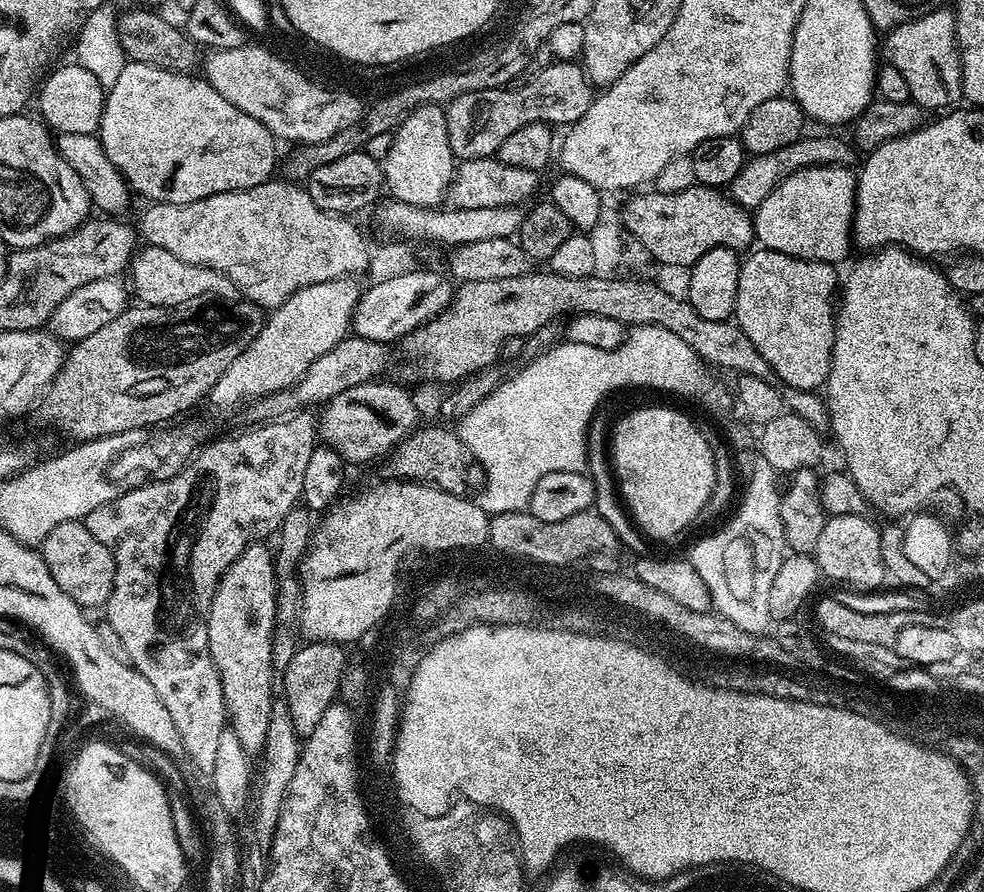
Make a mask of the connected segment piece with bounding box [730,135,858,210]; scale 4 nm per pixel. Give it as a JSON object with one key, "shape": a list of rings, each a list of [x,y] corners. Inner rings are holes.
{"shape":[[[810,136],[790,142],[790,146],[782,146],[782,150],[777,152],[761,156],[748,156],[738,178],[730,185],[732,199],[743,208],[755,210],[762,206],[762,202],[766,202],[766,198],[772,191],[778,186],[782,186],[782,182],[786,182],[786,178],[798,174],[798,170],[817,168],[827,164],[855,165],[857,149],[845,137],[844,141],[840,136]]]}

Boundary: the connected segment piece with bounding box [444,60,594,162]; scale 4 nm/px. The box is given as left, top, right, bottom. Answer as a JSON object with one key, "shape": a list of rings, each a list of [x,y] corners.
{"shape":[[[570,60],[554,62],[550,66],[539,69],[529,84],[521,88],[505,86],[503,88],[484,88],[481,92],[467,92],[451,100],[444,113],[446,118],[446,134],[450,138],[450,150],[457,161],[477,160],[487,156],[495,157],[500,151],[502,142],[514,134],[514,130],[522,130],[522,126],[530,126],[530,122],[544,122],[553,126],[571,126],[590,110],[594,99],[594,85],[588,80],[583,67]]]}

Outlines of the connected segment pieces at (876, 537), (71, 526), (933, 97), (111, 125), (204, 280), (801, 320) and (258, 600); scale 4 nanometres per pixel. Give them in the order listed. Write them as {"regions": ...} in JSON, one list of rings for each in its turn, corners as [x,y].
{"regions":[[[[852,512],[829,515],[822,526],[822,535],[814,553],[816,565],[825,577],[841,580],[844,584],[853,584],[860,590],[876,590],[886,580],[882,558],[881,529],[868,521],[867,515]]],[[[67,520],[62,526],[54,526],[50,534],[44,539],[42,555],[54,582],[62,586],[62,590],[74,602],[85,610],[107,605],[110,594],[114,590],[114,574],[116,563],[106,546],[86,530],[83,522]]],[[[941,6],[934,12],[927,12],[924,16],[920,16],[917,20],[908,20],[904,24],[899,24],[898,27],[891,29],[887,33],[888,36],[883,37],[882,40],[882,56],[887,63],[894,65],[897,70],[902,74],[902,78],[906,78],[906,86],[910,86],[910,100],[911,103],[920,105],[921,108],[925,110],[931,110],[931,108],[944,108],[940,110],[948,110],[953,106],[959,105],[956,103],[961,103],[964,94],[964,83],[962,82],[962,66],[960,65],[960,45],[956,42],[956,17],[951,11],[946,10],[947,7]]],[[[128,62],[125,63],[116,84],[107,89],[104,98],[104,113],[102,114],[102,122],[100,123],[98,133],[100,144],[106,150],[106,158],[110,158],[110,162],[114,162],[114,166],[123,174],[124,179],[127,180],[129,189],[133,193],[141,192],[146,198],[145,201],[158,204],[189,204],[190,202],[198,202],[219,192],[238,192],[242,188],[253,188],[269,179],[275,173],[272,172],[275,168],[277,171],[278,156],[276,160],[276,144],[278,145],[278,140],[277,137],[273,136],[271,130],[266,126],[262,126],[262,122],[258,122],[258,118],[250,118],[250,114],[238,110],[238,106],[226,102],[226,98],[222,98],[222,94],[218,94],[218,90],[214,90],[214,86],[210,86],[207,80],[203,78],[195,80],[194,77],[195,75],[192,74],[171,72],[158,66]]],[[[141,247],[130,261],[131,272],[131,291],[135,299],[137,296],[140,299],[137,301],[144,306],[178,308],[199,301],[196,300],[199,296],[217,296],[220,300],[237,299],[238,296],[234,282],[230,282],[230,278],[226,278],[218,270],[201,264],[182,262],[182,258],[174,258],[174,254],[170,254],[165,248]]],[[[761,247],[760,252],[749,251],[743,257],[740,265],[740,273],[738,274],[738,298],[736,299],[736,311],[734,313],[735,323],[739,324],[740,329],[746,334],[746,338],[750,338],[750,342],[754,342],[754,347],[758,350],[758,354],[762,354],[762,358],[766,358],[766,362],[770,362],[770,366],[774,370],[777,381],[781,385],[797,388],[798,390],[806,390],[807,392],[815,392],[823,389],[828,383],[828,375],[830,374],[830,362],[832,361],[832,351],[834,350],[834,330],[836,329],[836,312],[834,311],[834,296],[832,300],[832,291],[837,291],[838,280],[836,284],[836,271],[833,265],[822,262],[821,260],[804,260],[801,256],[791,256],[785,252],[775,252],[769,248]]],[[[264,542],[251,544],[224,571],[208,615],[208,645],[222,682],[226,720],[247,754],[263,753],[274,699],[271,648],[277,585],[274,552],[268,546]]]]}

